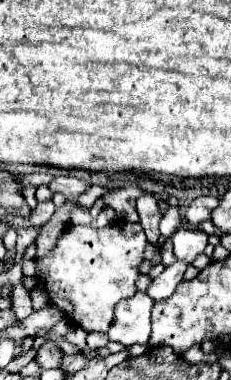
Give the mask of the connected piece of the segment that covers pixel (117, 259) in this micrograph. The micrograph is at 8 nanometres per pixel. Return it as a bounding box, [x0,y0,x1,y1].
[36,222,148,332]

